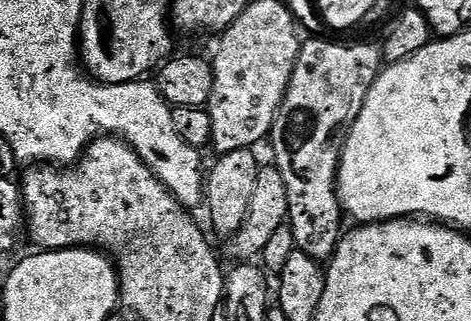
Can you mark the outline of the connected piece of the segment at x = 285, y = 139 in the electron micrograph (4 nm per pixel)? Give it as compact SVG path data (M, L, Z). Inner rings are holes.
M313 36L309 42L301 44L301 51L297 54L295 68L287 84L287 92L279 104L273 128L269 132L267 142L268 145L273 145L271 162L283 176L283 184L287 188L287 224L295 236L297 249L307 252L311 260L322 264L328 263L332 258L343 237L343 211L337 198L337 166L341 163L343 145L339 135L352 126L359 116L367 92L375 84L382 69L383 50L378 43L376 46L373 42L353 42L348 46L345 42L328 42L325 38Z

